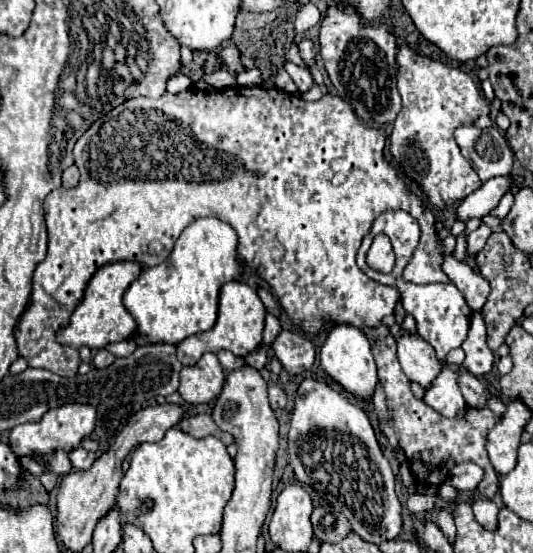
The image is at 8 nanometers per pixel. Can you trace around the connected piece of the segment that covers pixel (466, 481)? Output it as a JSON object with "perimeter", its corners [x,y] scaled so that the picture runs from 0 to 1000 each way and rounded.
{"perimeter":[[[871,835],[848,850],[848,857],[837,872],[848,875],[856,886],[886,886],[889,890],[904,864],[908,864],[908,850],[897,839]]]}

